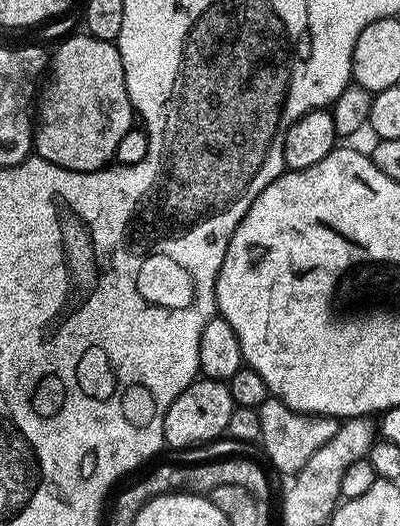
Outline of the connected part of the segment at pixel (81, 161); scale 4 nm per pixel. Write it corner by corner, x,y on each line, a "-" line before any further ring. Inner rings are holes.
87,32
80,33
51,54
47,81
35,106
33,150
36,157
59,164
59,168
91,172
104,170
116,159
119,140
134,129
135,111
116,45
92,38

